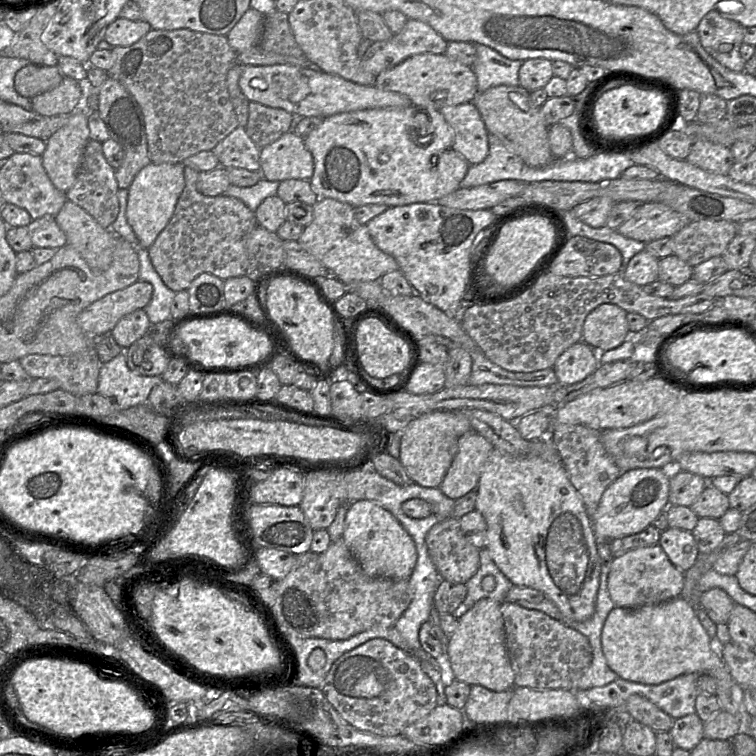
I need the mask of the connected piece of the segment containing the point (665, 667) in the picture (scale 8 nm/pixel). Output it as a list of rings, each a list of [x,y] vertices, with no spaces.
[[[682,597],[637,608],[614,607],[603,625],[601,644],[609,668],[619,678],[639,684],[658,685],[683,674],[707,674],[714,677],[717,681],[716,696],[720,702],[721,710],[733,715],[741,713],[743,688],[732,678],[720,656],[719,647],[715,646],[713,640],[709,638],[693,606]]]

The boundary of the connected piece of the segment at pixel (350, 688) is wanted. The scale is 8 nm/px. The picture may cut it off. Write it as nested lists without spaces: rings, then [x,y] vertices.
[[[374,638],[368,640],[367,642],[356,647],[355,649],[344,653],[333,663],[331,669],[329,670],[319,689],[322,691],[328,702],[340,714],[340,716],[350,725],[359,730],[372,732],[374,734],[382,736],[396,736],[402,734],[402,731],[408,725],[426,717],[439,703],[445,703],[444,701],[440,701],[440,697],[437,693],[436,686],[428,677],[428,675],[426,675],[421,669],[420,661],[417,658],[415,658],[411,653],[407,653],[397,648],[391,642],[382,638]]]

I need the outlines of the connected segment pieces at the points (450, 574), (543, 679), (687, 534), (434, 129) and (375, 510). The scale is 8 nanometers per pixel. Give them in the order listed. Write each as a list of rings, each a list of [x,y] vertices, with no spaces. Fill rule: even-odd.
[[[448,517],[426,535],[429,556],[442,579],[466,583],[478,570],[480,549],[462,534],[459,519]]]
[[[503,601],[501,614],[504,623],[506,648],[515,674],[515,687],[532,689],[576,690],[576,684],[592,662],[589,640],[543,612]]]
[[[668,528],[660,534],[658,544],[671,563],[682,572],[690,569],[700,556],[697,543],[690,531]]]
[[[410,105],[403,108],[372,108],[335,114],[324,118],[322,123],[304,138],[305,145],[311,152],[314,159],[314,173],[309,181],[312,189],[319,198],[333,198],[353,207],[366,204],[384,204],[388,207],[394,207],[419,202],[437,202],[440,198],[460,188],[460,182],[465,177],[470,166],[470,164],[453,149],[453,141],[454,131],[446,122],[440,111],[434,109],[433,107]],[[416,120],[422,130],[429,131],[427,135],[432,135],[432,140],[428,141],[426,145],[418,143],[411,135],[411,131],[415,129]]]
[[[370,500],[347,503],[342,539],[362,571],[370,577],[408,580],[417,563],[415,543],[400,522]]]

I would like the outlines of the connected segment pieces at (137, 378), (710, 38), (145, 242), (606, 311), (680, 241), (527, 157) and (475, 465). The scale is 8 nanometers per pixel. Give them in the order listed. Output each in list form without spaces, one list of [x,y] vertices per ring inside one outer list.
[[[125,351],[111,361],[101,364],[97,393],[115,399],[121,410],[148,402],[152,389],[162,382],[161,376],[143,376],[133,372],[127,365]]]
[[[712,10],[701,19],[696,32],[704,50],[722,66],[734,72],[744,71],[740,46],[745,28],[741,24]]]
[[[150,162],[136,174],[128,188],[126,218],[140,247],[148,249],[168,224],[183,189],[184,166],[182,163]]]
[[[615,304],[597,306],[585,318],[582,341],[598,352],[618,347],[631,336],[626,315],[627,312]]]
[[[727,220],[688,222],[671,237],[673,255],[691,267],[721,256],[737,235],[737,225]]]
[[[500,85],[478,93],[473,102],[480,112],[488,134],[497,136],[508,151],[519,156],[526,165],[541,168],[553,161],[548,142],[548,126],[530,91],[522,86]]]
[[[476,431],[465,432],[457,441],[457,452],[439,486],[441,492],[456,500],[474,489],[493,450],[493,445]]]

